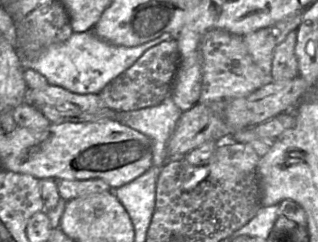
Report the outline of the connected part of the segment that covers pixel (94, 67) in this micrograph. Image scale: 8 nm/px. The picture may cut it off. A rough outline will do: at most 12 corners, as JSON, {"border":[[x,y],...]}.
{"border":[[92,30],[73,32],[25,68],[51,85],[99,94],[163,33],[126,47]]}

